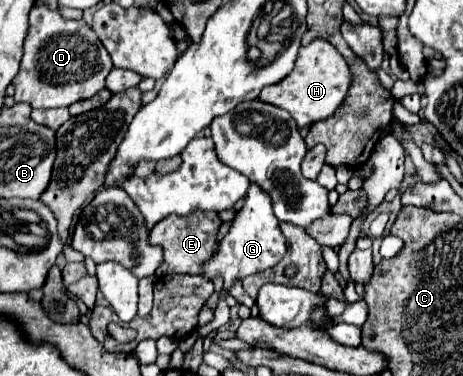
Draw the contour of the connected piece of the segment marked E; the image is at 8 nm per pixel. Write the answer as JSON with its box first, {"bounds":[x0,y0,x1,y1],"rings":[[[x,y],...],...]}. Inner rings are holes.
{"bounds":[150,212,218,276],"rings":[[[192,212],[188,216],[168,216],[160,220],[150,230],[150,244],[164,250],[164,260],[156,270],[156,276],[166,274],[202,274],[204,262],[212,258],[216,234],[218,234],[218,214],[216,212]]]}

